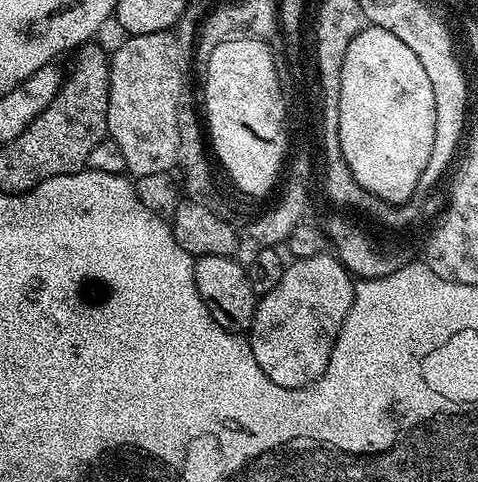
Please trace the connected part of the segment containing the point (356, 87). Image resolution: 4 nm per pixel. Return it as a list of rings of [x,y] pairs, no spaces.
[[[365,26],[364,30],[350,41],[350,49],[346,49],[346,61],[342,61],[342,81],[340,82],[340,100],[338,101],[338,137],[341,139],[342,157],[354,177],[358,181],[361,191],[369,191],[381,204],[404,205],[409,202],[411,195],[417,194],[421,186],[420,178],[430,160],[430,153],[434,147],[434,89],[430,89],[430,80],[426,77],[426,69],[422,69],[422,61],[414,57],[403,41],[398,41],[394,33],[386,33],[381,27]]]

